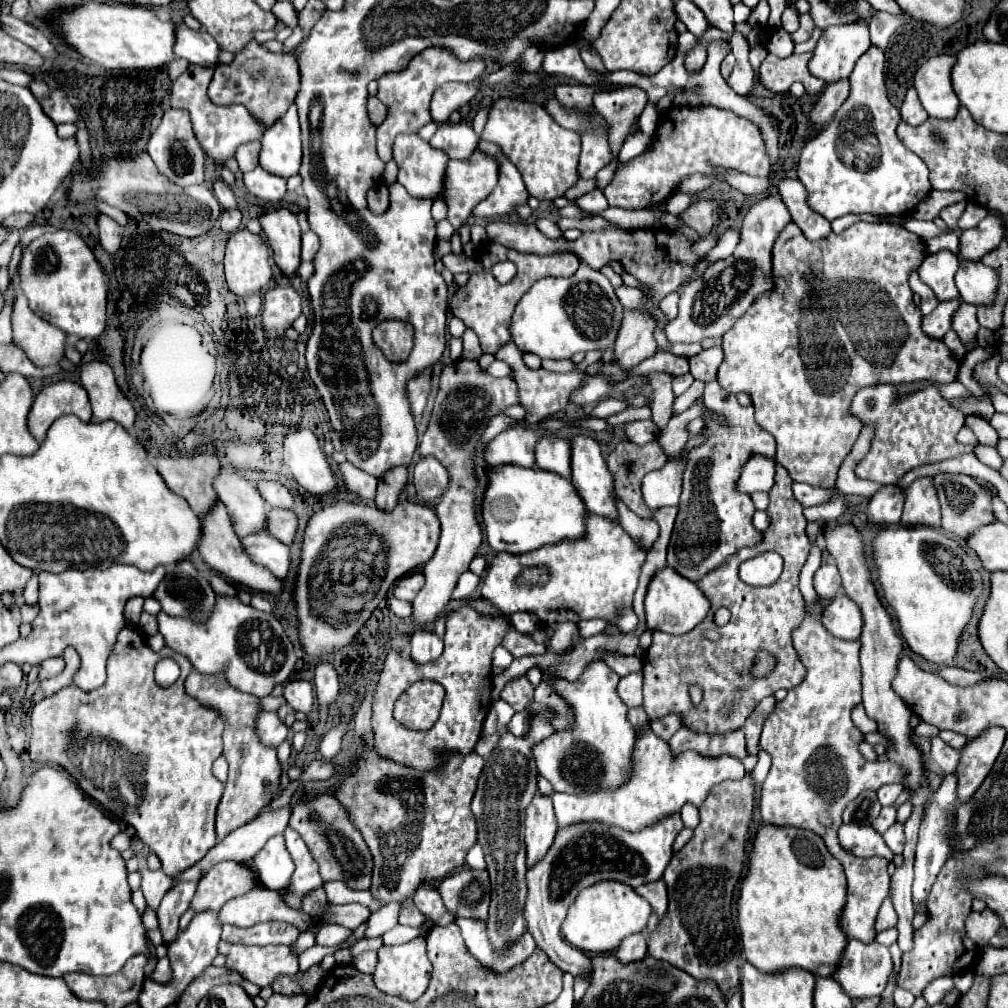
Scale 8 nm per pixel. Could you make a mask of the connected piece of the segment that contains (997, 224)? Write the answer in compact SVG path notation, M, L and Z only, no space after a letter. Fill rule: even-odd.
M988 214L976 228L964 230L960 236L960 258L980 260L984 254L992 252L1006 234L1004 220L996 214Z

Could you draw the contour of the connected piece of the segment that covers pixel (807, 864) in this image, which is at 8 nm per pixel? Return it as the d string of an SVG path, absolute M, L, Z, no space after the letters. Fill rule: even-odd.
M760 822L756 826L752 848L746 860L746 876L742 878L738 908L738 926L746 960L762 972L778 972L782 968L800 966L818 976L830 976L840 960L846 934L838 926L838 914L846 900L846 876L842 864L826 850L824 842L810 830L780 828Z

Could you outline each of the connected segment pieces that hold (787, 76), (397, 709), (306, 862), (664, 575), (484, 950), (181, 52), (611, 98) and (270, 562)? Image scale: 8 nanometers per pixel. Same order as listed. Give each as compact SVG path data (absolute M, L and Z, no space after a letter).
M810 52L800 56L792 54L788 58L776 58L768 54L758 68L760 84L772 92L788 92L794 82L802 82L808 94L820 94L824 90L824 82L808 72L810 56Z
M420 680L408 686L394 704L394 718L410 730L428 730L440 714L440 686L432 680Z
M286 828L284 832L284 838L286 838L286 846L288 846L288 852L296 864L296 870L294 870L294 876L292 876L292 884L288 886L292 892L292 896L302 896L302 892L308 892L316 886L322 886L322 878L318 874L318 866L316 862L312 860L304 840L292 830L292 828Z
M666 566L652 578L648 584L648 594L644 598L644 612L646 612L646 622L650 630L662 630L668 634L686 634L692 630L692 626L700 624L704 616L710 610L710 602L704 598L704 594L698 590L694 582L688 582L686 578L680 578L676 570Z
M457 918L455 920L461 929L461 933L465 944L470 950L470 954L490 972L498 972L498 974L506 974L508 970L516 968L518 964L522 964L526 958L530 958L530 954L536 950L534 938L526 932L520 938L518 948L512 948L508 952L508 956L504 954L496 954L490 940L488 940L487 923L478 922L476 920L468 920L465 918Z
M186 24L176 26L176 58L184 58L190 64L200 66L218 66L218 54L220 48L214 42L214 38L200 30L190 30Z
M634 86L594 94L594 108L598 110L598 114L604 118L608 126L608 144L610 144L612 160L618 158L624 138L630 132L634 132L647 102L646 92Z
M260 530L260 534L248 534L248 538L240 538L244 542L244 550L248 550L248 556L268 568L276 578L284 578L290 566L290 548L282 542L278 542L268 532Z

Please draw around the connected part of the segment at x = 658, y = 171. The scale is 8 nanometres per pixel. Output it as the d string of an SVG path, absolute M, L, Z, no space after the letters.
M716 106L670 108L658 120L658 134L654 136L652 148L634 160L620 164L612 182L604 188L604 196L611 207L640 210L664 202L678 182L694 172L714 174L712 166L734 168L748 176L768 176L770 156L760 126L732 110Z

